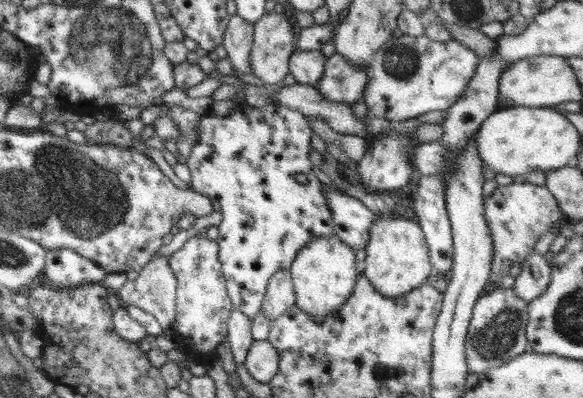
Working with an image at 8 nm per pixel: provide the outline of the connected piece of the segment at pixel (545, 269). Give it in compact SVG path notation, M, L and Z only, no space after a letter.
M535 251L521 263L521 266L522 271L515 278L513 289L516 296L529 303L548 288L551 266L544 255Z

